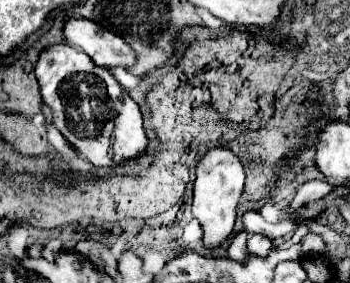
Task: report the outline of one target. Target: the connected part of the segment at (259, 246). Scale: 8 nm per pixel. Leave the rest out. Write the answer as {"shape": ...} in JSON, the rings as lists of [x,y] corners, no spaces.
{"shape":[[[248,235],[248,251],[256,253],[256,257],[266,257],[272,249],[272,241],[264,235]]]}

